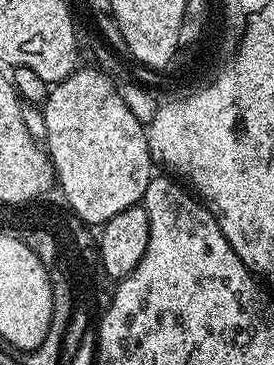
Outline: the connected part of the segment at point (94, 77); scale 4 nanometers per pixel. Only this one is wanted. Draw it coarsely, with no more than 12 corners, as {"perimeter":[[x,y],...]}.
{"perimeter":[[94,65],[49,88],[44,147],[87,225],[145,200],[147,128]]}

